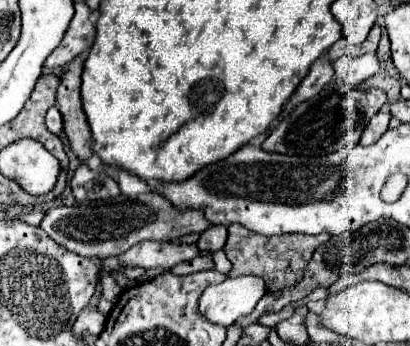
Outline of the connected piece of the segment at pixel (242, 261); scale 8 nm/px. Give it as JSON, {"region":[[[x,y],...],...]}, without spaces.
{"region":[[[230,224],[228,226],[228,242],[224,246],[224,252],[228,260],[232,262],[232,272],[230,276],[244,276],[252,274],[258,276],[266,282],[266,290],[282,290],[288,288],[290,284],[296,284],[302,278],[302,272],[306,270],[314,250],[326,242],[330,236],[308,236],[308,234],[286,234],[286,236],[258,236],[240,224]]]}

